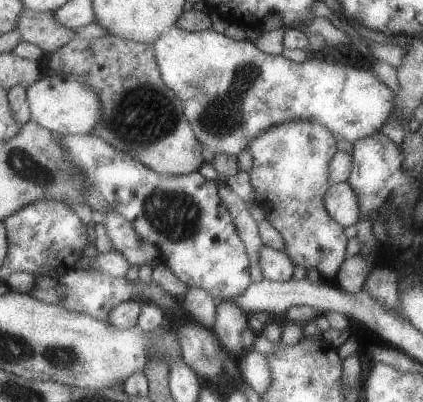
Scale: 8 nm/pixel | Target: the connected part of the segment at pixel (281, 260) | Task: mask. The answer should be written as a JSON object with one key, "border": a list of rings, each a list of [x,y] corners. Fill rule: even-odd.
{"border":[[[265,245],[260,248],[257,269],[264,279],[275,282],[290,281],[294,267],[285,251],[274,250]]]}

